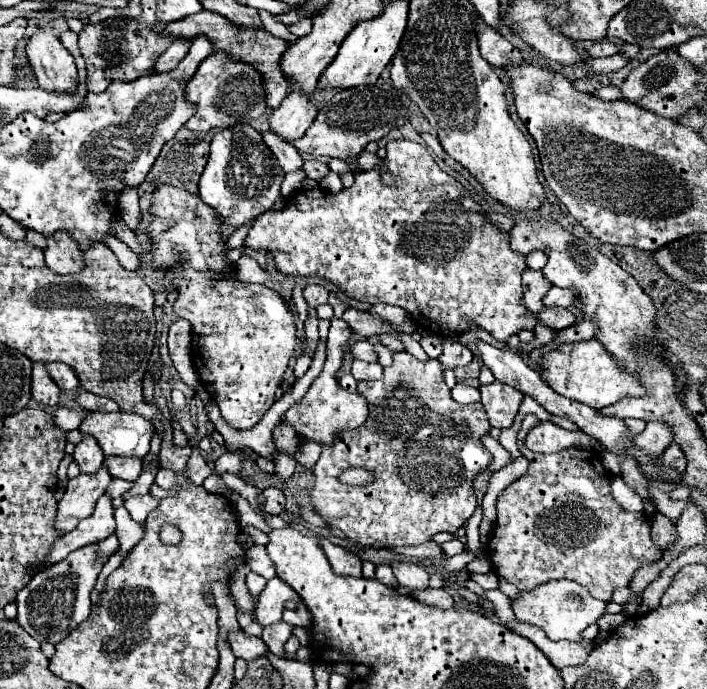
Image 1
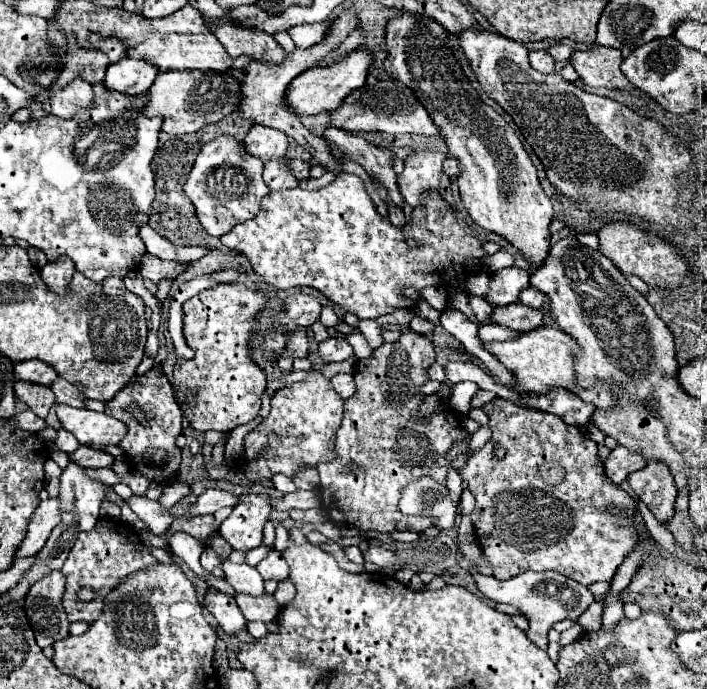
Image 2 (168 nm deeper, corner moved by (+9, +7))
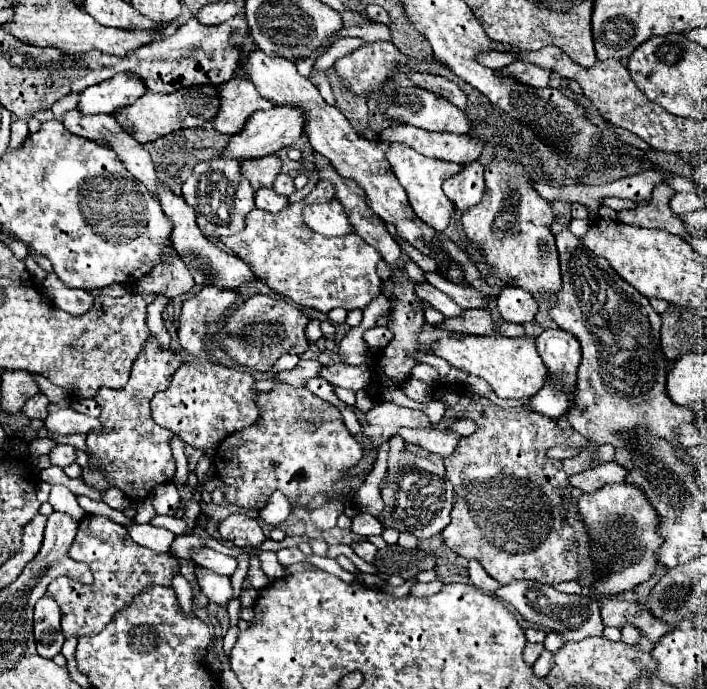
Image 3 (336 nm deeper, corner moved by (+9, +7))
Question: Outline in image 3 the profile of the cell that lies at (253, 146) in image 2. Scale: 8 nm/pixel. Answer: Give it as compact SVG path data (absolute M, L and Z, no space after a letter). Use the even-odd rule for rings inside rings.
M266 154L262 158L248 158L242 162L242 174L252 182L258 190L262 186L272 186L276 174L280 172L282 160L278 154Z

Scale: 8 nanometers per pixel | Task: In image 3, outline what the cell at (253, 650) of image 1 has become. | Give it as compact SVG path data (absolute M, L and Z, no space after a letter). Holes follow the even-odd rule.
M198 568L196 578L198 578L200 590L206 594L208 602L218 604L218 606L226 606L232 600L234 590L232 590L230 578L218 576L218 574L214 574L214 572L206 570L206 568Z

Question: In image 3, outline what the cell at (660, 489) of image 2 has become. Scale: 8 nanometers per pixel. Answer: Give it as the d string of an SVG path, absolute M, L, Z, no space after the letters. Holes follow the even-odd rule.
M628 482L608 484L594 494L584 494L578 500L578 510L590 530L592 558L596 560L596 568L600 572L594 588L600 594L616 596L646 582L654 574L656 550L662 544L662 536L658 534L660 518L638 486Z

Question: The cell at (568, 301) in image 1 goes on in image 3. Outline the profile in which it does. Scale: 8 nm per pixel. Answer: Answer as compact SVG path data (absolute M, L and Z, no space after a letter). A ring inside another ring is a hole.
M506 286L498 296L498 312L506 322L526 324L532 322L538 312L538 302L532 298L530 292L518 286Z

